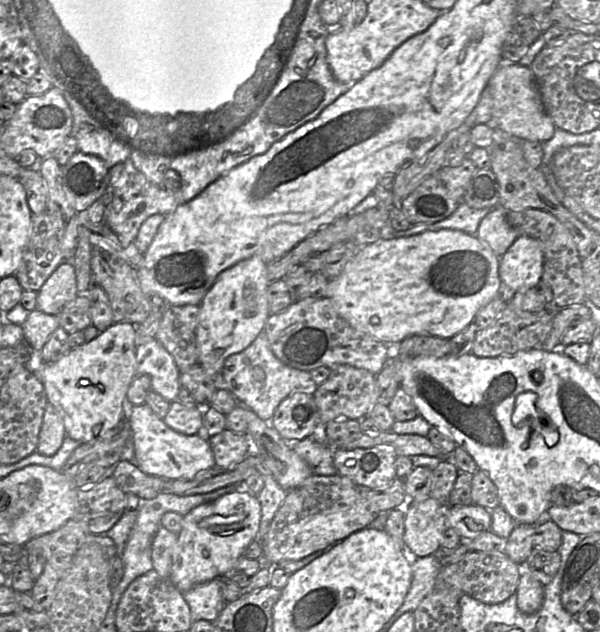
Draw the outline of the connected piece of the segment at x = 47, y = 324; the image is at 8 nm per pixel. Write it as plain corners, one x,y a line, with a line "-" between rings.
38,309
30,311
26,321
22,325
24,342
33,353
39,353
52,332
59,328
57,315
49,315

